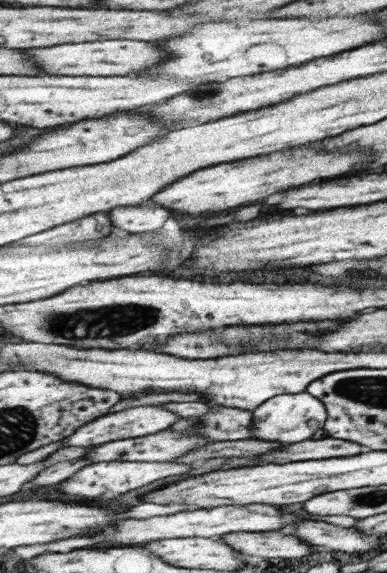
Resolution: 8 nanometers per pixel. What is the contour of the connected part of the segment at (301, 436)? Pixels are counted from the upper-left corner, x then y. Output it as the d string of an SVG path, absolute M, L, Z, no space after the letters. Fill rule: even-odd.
M303 391L268 398L263 404L257 406L257 409L251 411L251 418L253 439L290 445L309 439L313 434L319 432L327 418L327 413L320 400Z

